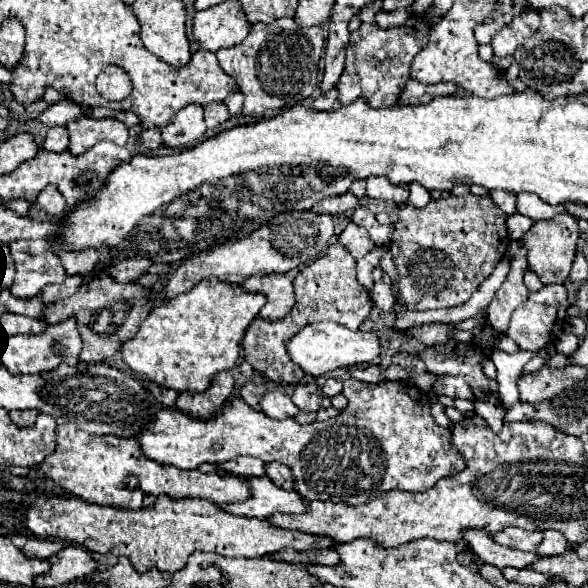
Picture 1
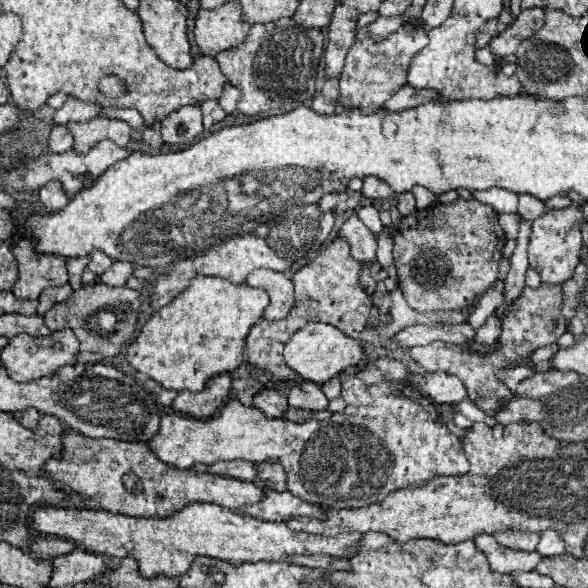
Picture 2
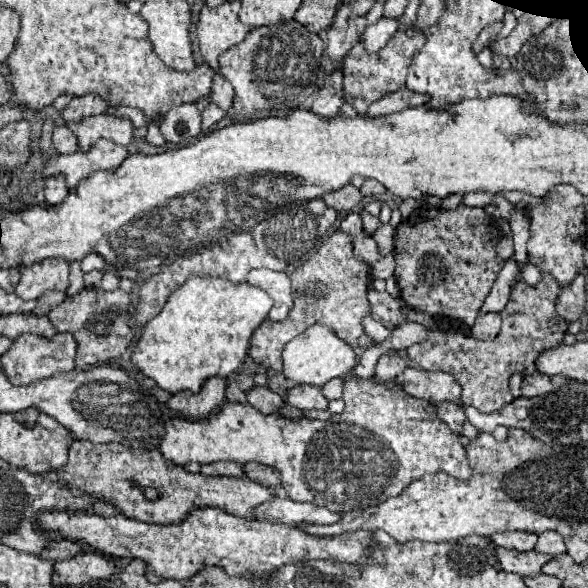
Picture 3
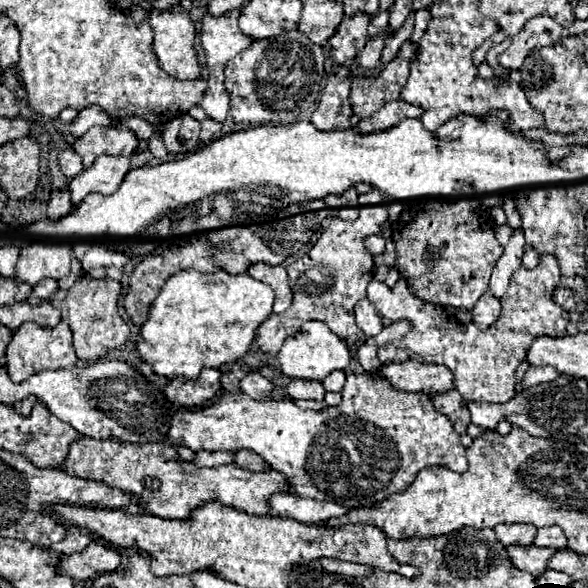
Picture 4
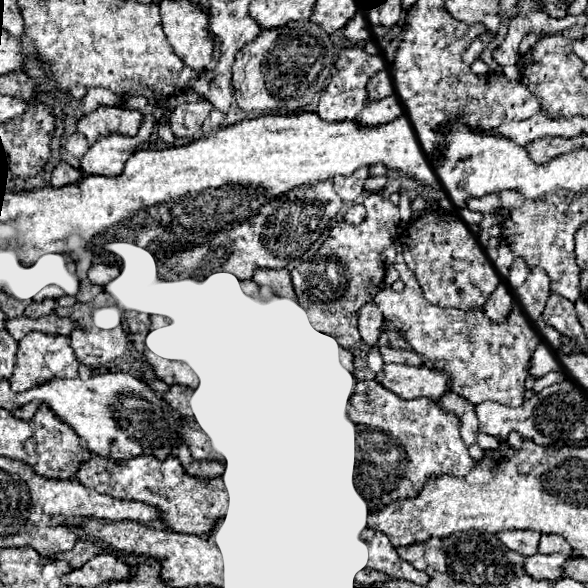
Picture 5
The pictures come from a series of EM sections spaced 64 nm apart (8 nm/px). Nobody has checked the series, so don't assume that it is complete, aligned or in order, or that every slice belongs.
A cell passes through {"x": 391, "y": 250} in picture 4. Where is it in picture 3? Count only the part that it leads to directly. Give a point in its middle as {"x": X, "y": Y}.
{"x": 383, "y": 269}

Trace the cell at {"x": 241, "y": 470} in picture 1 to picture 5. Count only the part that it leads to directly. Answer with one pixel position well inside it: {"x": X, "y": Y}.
{"x": 199, "y": 469}

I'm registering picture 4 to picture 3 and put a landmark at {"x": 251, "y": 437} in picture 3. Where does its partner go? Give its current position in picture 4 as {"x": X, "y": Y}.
{"x": 250, "y": 425}

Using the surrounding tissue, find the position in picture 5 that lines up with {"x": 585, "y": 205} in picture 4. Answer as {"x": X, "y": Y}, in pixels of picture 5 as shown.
{"x": 578, "y": 225}

